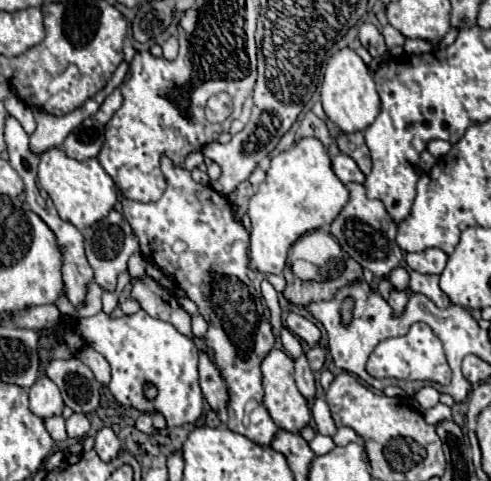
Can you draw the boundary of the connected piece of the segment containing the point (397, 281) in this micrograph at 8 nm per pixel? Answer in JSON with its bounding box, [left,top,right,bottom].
[389,266,409,290]

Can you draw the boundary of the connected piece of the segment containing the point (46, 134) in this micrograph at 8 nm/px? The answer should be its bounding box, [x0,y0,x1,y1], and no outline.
[31,108,89,154]

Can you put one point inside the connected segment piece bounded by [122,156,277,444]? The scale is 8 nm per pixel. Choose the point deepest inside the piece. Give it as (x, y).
(191, 233)

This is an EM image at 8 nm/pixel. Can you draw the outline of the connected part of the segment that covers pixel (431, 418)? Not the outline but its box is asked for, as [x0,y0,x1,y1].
[424,403,450,424]

